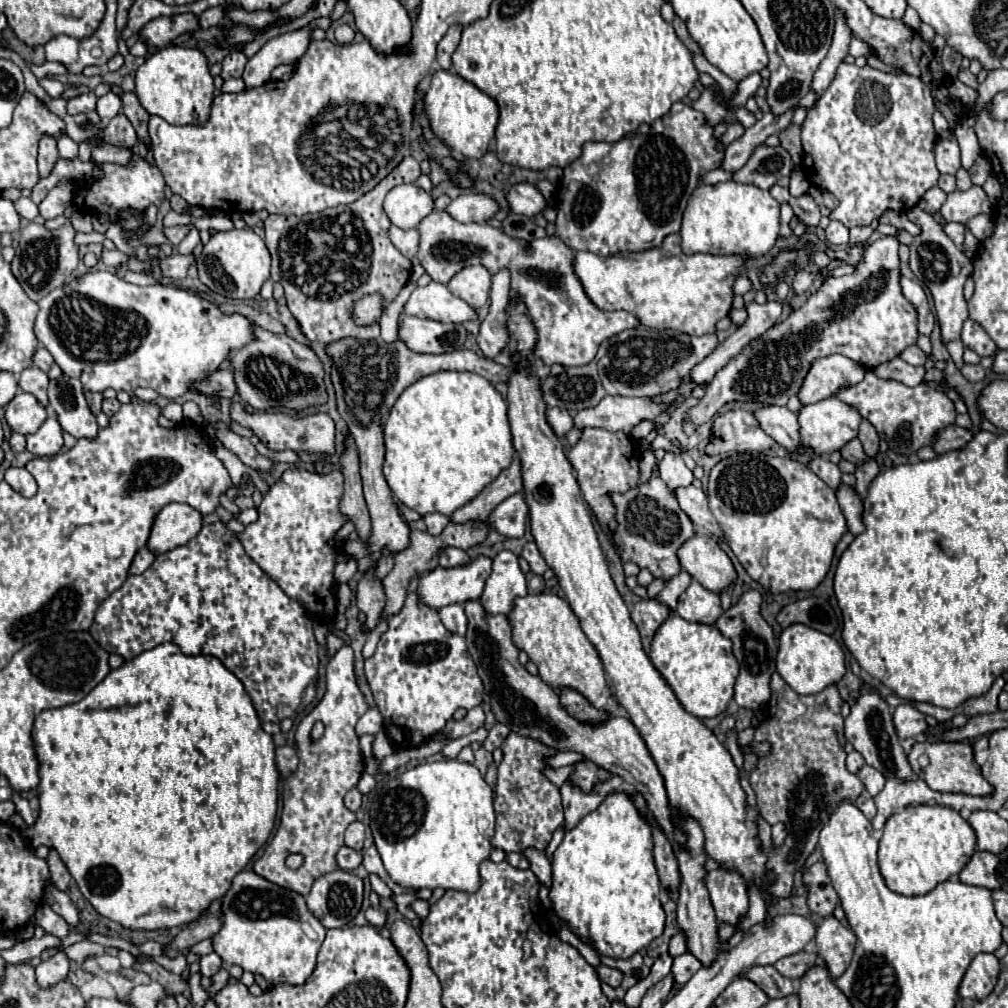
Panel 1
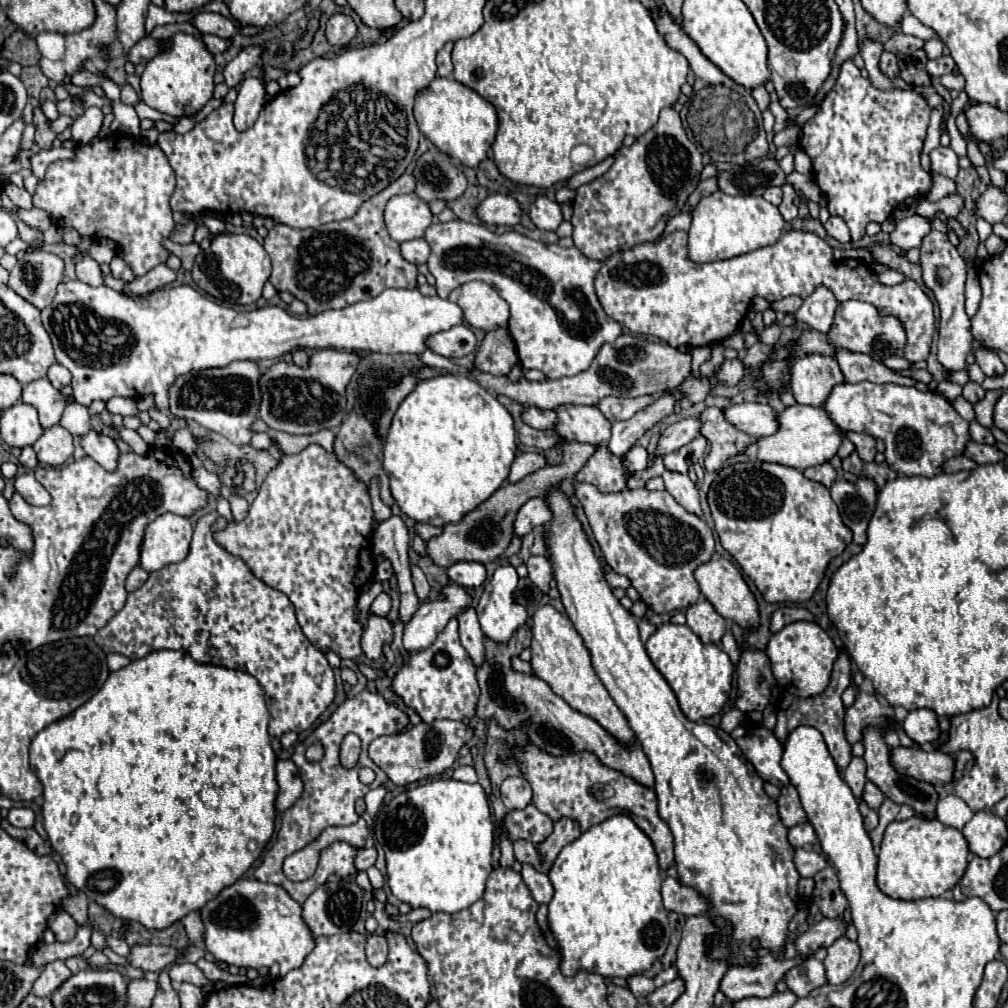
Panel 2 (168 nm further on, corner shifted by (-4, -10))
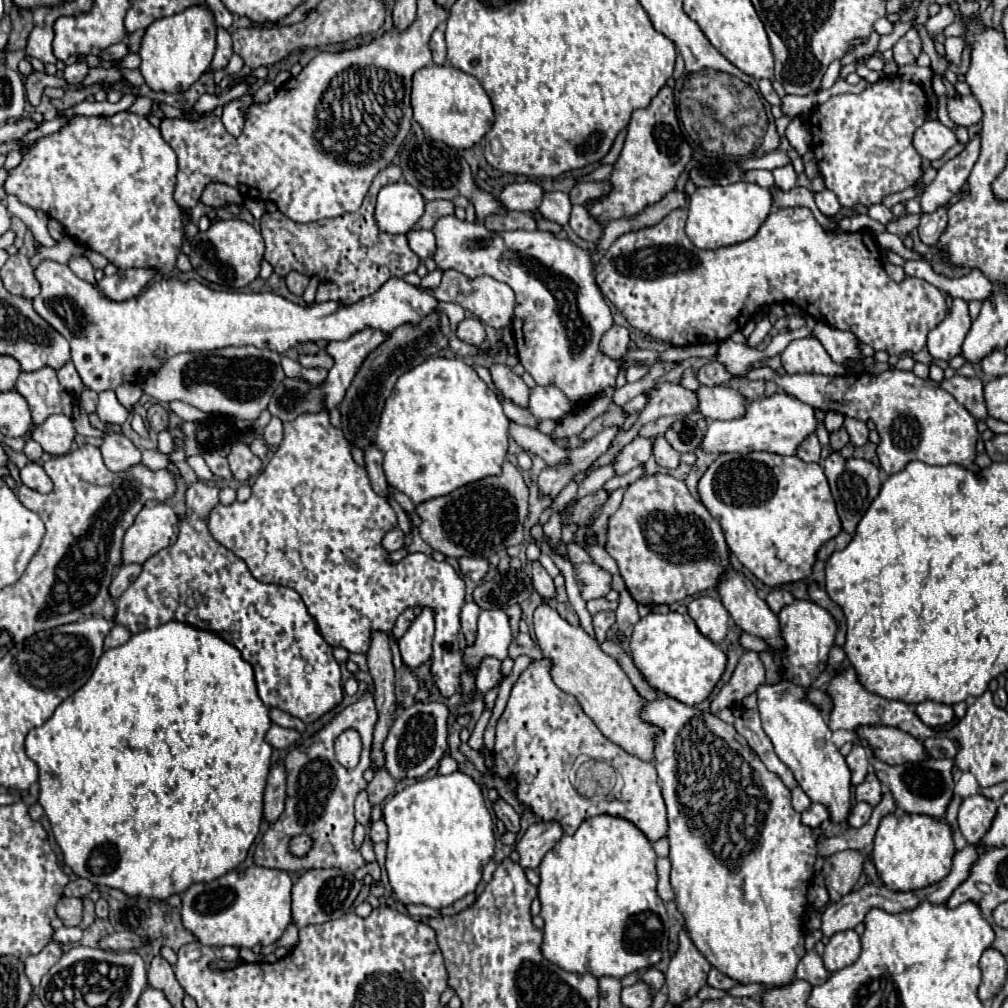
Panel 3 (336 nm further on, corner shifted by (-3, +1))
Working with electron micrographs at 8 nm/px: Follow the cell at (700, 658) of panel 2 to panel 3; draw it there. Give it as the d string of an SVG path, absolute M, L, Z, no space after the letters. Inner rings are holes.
M651 612L641 618L629 636L629 654L651 688L687 706L695 706L711 694L727 662L727 656L719 650L719 646L697 630L693 618L679 612Z

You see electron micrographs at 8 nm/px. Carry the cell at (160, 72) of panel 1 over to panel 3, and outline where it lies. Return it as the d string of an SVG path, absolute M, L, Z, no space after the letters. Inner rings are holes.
M207 4L189 6L187 10L159 18L145 28L141 38L141 74L145 82L155 90L163 92L181 92L197 82L209 68L215 54L215 18Z

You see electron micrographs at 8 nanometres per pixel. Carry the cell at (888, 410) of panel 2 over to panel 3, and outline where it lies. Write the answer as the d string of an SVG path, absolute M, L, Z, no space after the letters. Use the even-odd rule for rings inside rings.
M711 358L705 366L697 370L697 380L705 386L725 384L733 378L745 380L773 380L789 396L819 408L823 412L841 412L857 420L871 420L881 436L877 444L877 458L887 474L901 472L909 462L921 460L925 464L959 464L971 472L981 468L975 464L975 444L977 444L977 424L975 418L961 406L957 400L941 390L937 382L917 378L913 372L905 370L887 370L883 374L847 374L847 376L821 376L821 374L783 374L779 376L769 366L753 366L745 376L733 376L727 368Z

